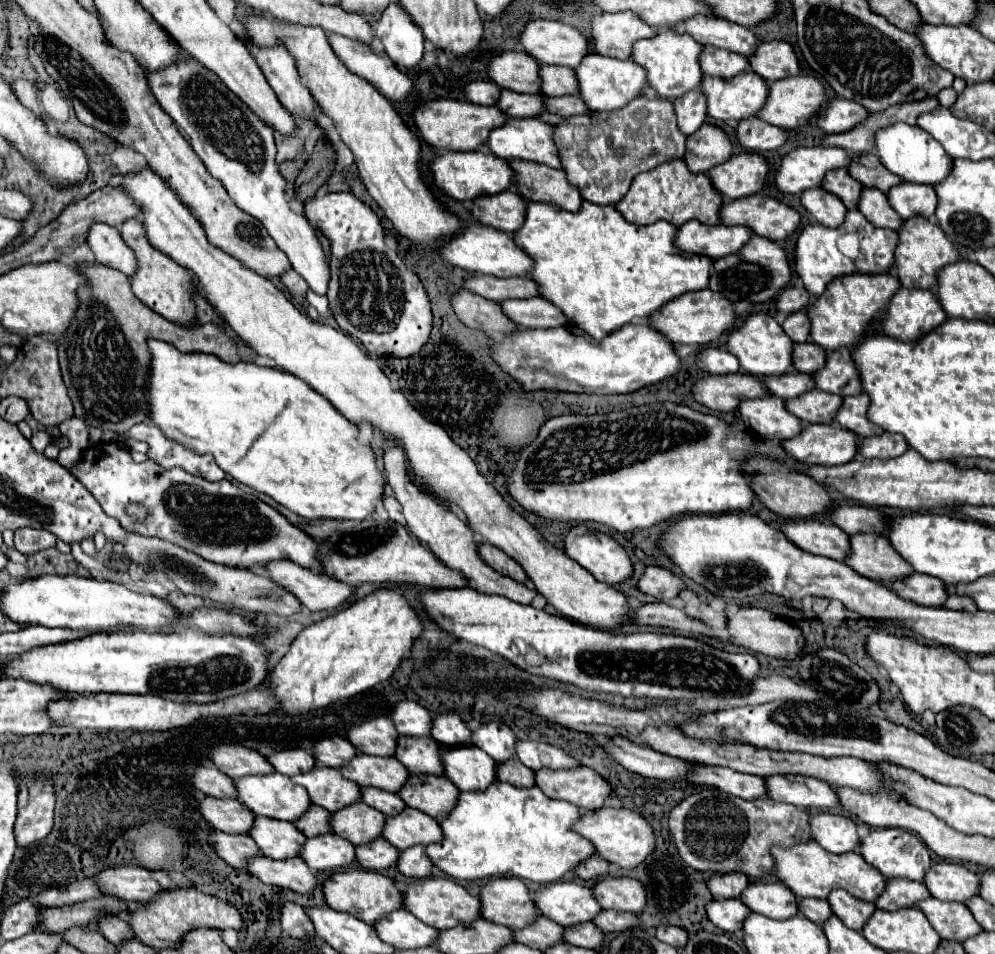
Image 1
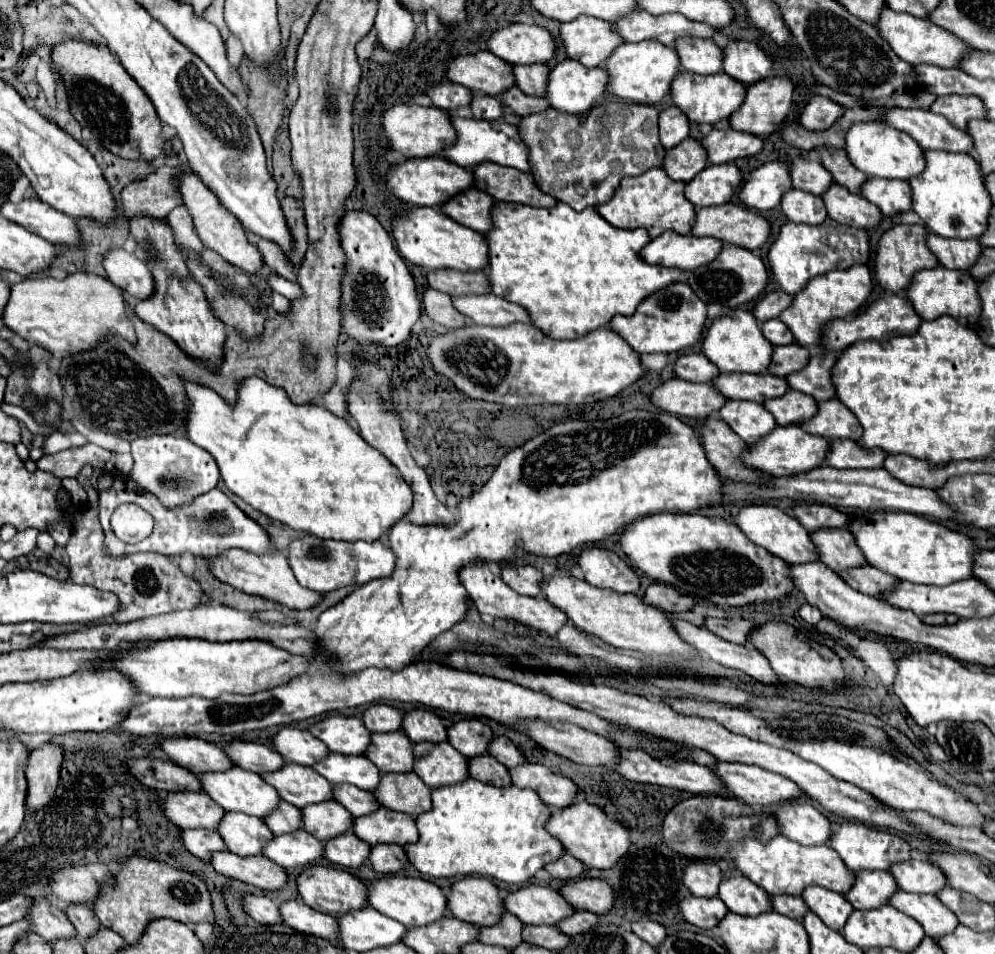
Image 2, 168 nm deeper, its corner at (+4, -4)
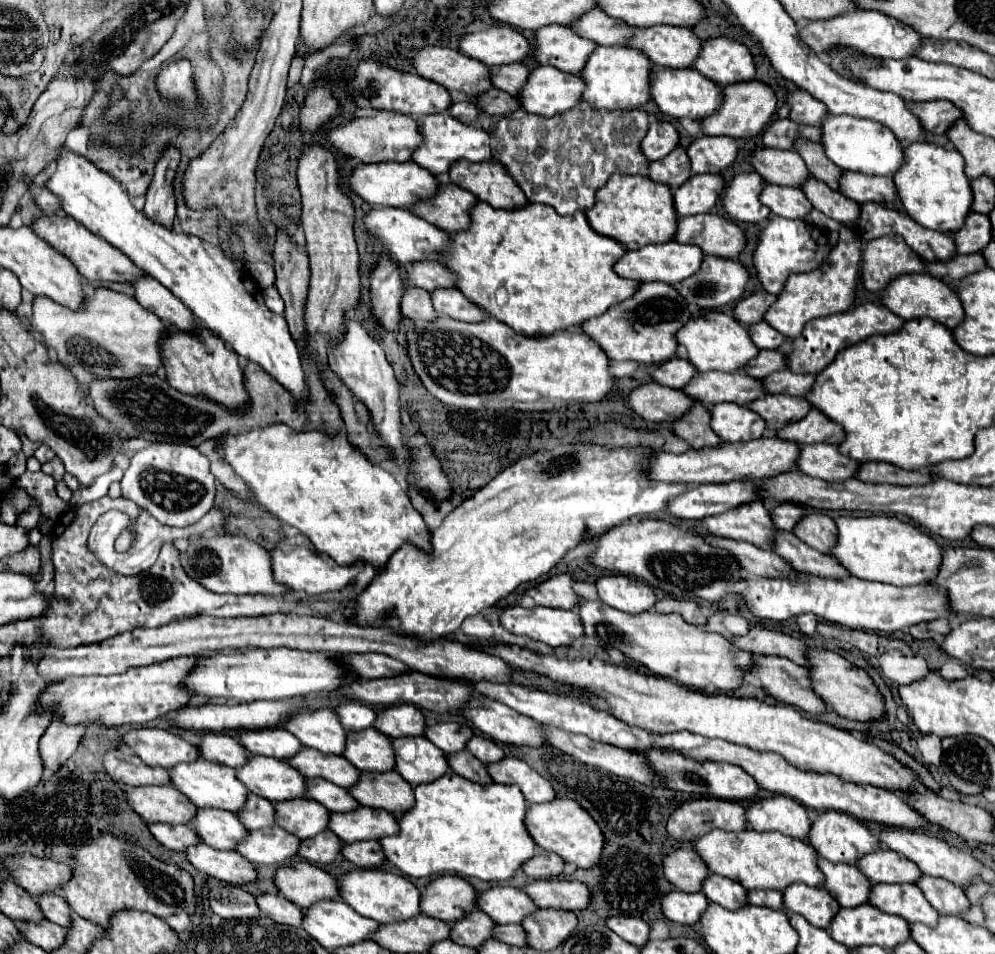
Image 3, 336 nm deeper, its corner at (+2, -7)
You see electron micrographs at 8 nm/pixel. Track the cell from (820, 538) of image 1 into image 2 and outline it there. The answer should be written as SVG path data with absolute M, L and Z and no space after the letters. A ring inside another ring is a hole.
M750 504L744 506L738 516L734 518L734 524L744 532L744 536L748 536L748 540L752 540L756 546L766 548L770 554L790 562L790 564L804 564L804 562L816 562L818 554L816 548L810 540L810 532L806 528L800 526L800 522L792 516L788 516L786 512L782 512L780 508L772 506L772 504Z

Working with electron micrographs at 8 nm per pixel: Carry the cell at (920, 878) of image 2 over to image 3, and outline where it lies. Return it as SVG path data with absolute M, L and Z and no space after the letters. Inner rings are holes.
M890 849L864 855L858 867L872 883L916 883L922 877L922 871L910 859Z

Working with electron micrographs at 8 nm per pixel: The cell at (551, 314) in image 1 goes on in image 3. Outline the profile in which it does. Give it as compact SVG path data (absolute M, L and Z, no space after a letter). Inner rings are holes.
M458 289L434 291L432 303L440 315L448 315L458 321L478 323L478 321L490 317L482 307L478 307L474 301L466 299L466 295L462 295L462 291L458 291Z

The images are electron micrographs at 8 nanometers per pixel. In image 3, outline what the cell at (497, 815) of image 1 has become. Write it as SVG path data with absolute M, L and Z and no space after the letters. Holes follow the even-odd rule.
M450 773L444 775L442 779L436 779L434 783L416 787L414 793L416 793L414 809L396 817L400 823L400 833L396 837L380 839L386 851L386 859L406 875L432 877L432 875L454 873L464 877L476 877L482 881L508 881L526 863L526 859L534 857L536 843L530 837L524 823L528 813L528 803L518 787L494 785L494 783L478 785L462 779L460 775Z

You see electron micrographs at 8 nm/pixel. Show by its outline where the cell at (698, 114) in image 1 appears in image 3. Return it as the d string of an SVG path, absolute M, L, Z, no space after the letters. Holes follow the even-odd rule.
M652 119L648 135L642 141L642 151L650 161L656 161L666 157L670 151L674 151L678 147L678 141L680 135L672 123Z

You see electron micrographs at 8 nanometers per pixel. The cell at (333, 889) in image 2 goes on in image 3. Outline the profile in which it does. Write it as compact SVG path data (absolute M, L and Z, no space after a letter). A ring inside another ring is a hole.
M308 861L280 867L274 881L280 893L302 909L310 909L314 903L324 899L332 901L340 897L340 885L336 877Z

